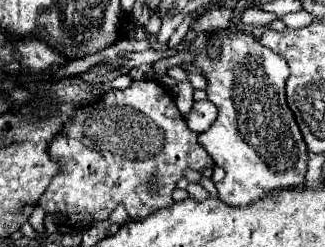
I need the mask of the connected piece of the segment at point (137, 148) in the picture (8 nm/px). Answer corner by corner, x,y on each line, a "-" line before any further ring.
135,79
127,89
111,91
95,103
79,107
73,117
67,119
67,125
61,127
59,135
51,139
49,155
61,169
37,205
43,207
47,215
63,215
71,227
87,227
91,221
105,221
119,205
125,207
129,221
141,221
175,203
171,195
187,167
197,171
215,167
213,159
197,143
197,133
187,129
185,119
175,107
173,95
153,79

